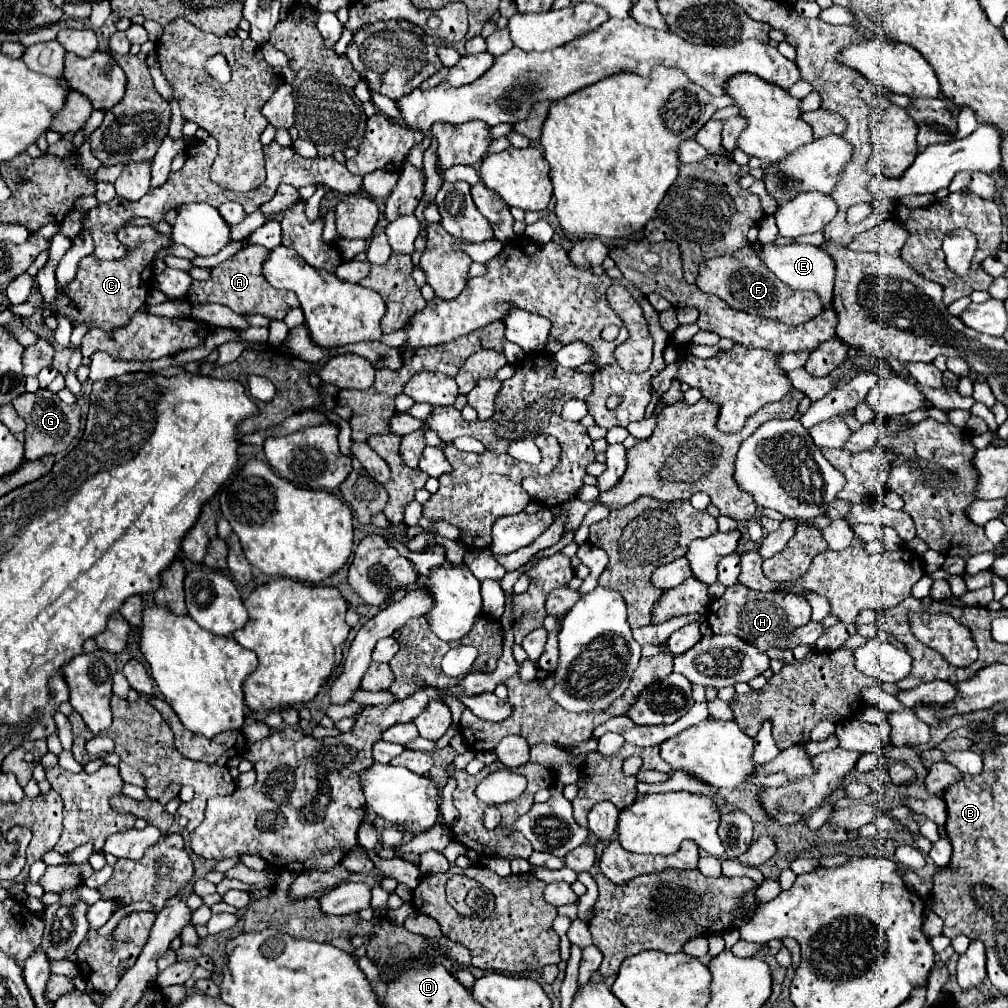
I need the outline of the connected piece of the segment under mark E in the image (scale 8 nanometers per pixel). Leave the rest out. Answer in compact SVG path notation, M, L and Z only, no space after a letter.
M752 243L756 249L756 255L764 265L786 285L792 289L804 289L804 291L816 291L820 295L820 301L824 307L832 303L832 289L834 289L834 279L836 279L836 267L832 257L814 245L800 245L800 243L788 243L788 245L776 245L776 243Z

